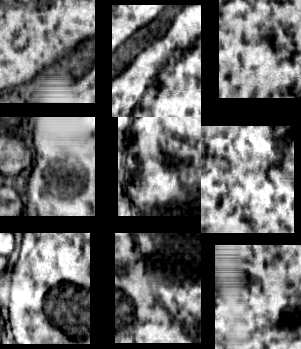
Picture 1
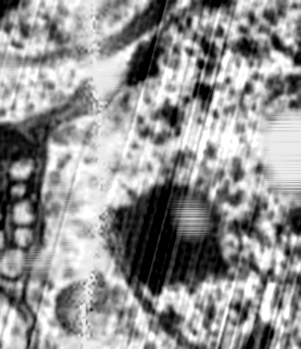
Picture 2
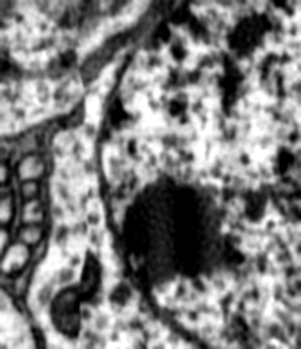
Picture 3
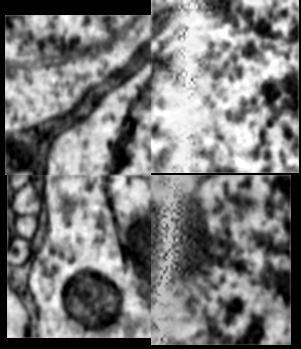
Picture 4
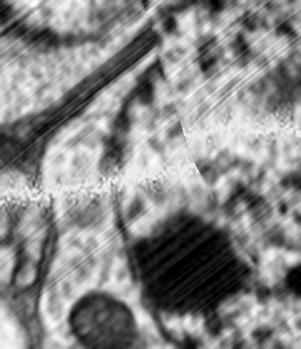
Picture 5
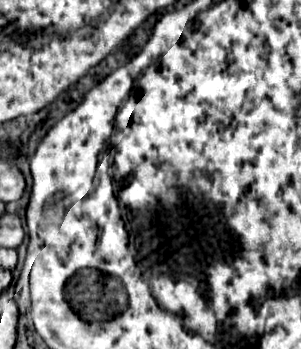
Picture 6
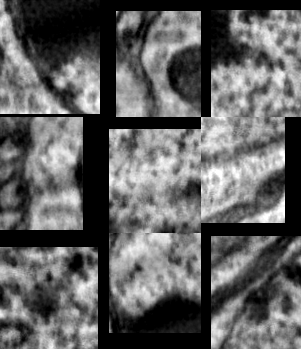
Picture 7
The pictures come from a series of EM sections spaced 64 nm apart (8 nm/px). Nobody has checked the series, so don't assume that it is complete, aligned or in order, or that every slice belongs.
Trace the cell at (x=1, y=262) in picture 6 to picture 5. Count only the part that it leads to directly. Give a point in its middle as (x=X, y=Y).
(x=33, y=251)

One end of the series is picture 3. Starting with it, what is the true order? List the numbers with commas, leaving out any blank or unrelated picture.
3, 7, 2, 4, 5, 6, 1

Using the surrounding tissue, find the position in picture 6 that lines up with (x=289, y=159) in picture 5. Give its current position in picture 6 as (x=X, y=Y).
(x=296, y=161)

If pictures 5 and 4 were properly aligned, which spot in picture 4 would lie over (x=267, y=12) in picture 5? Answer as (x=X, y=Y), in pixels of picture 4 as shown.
(x=280, y=19)

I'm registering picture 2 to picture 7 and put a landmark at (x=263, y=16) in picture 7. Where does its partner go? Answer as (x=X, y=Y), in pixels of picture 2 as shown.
(x=254, y=229)

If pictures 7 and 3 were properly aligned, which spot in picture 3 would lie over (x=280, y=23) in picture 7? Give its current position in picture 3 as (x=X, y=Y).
(x=272, y=229)

